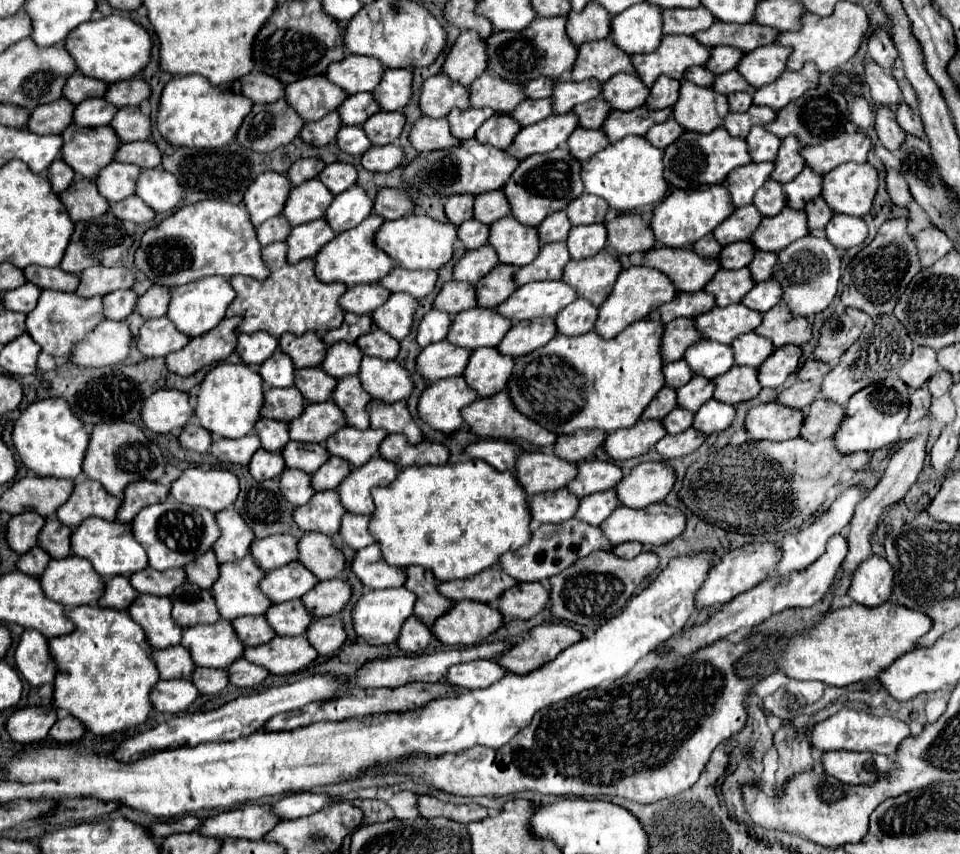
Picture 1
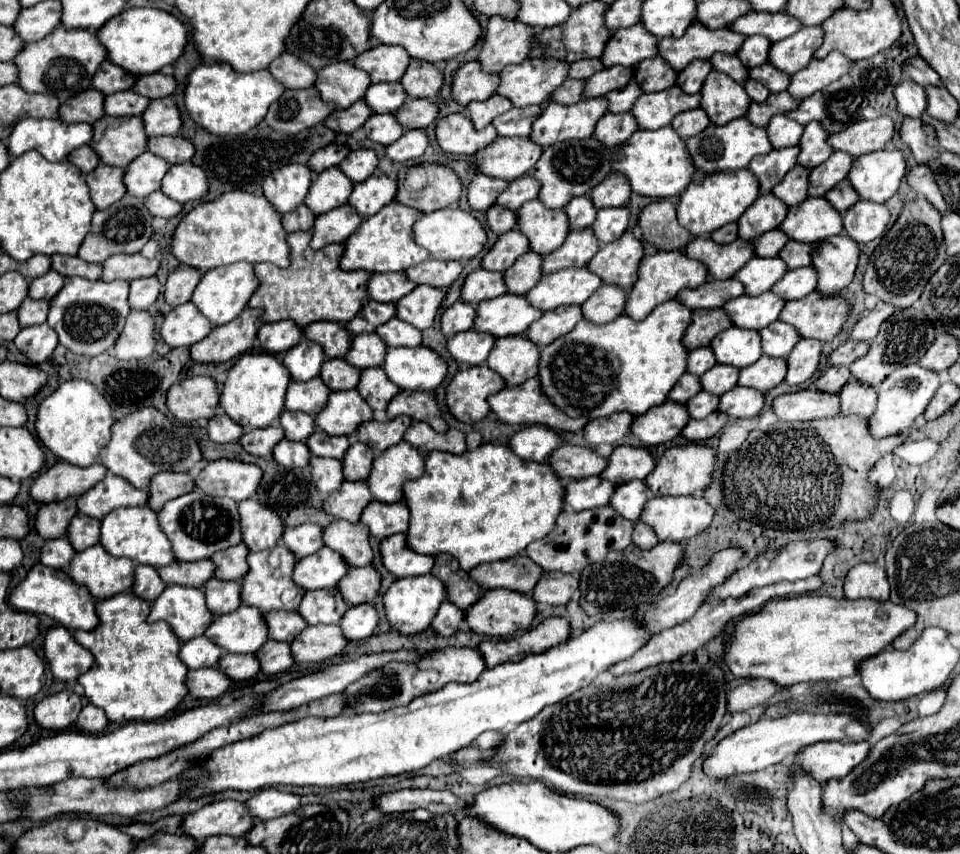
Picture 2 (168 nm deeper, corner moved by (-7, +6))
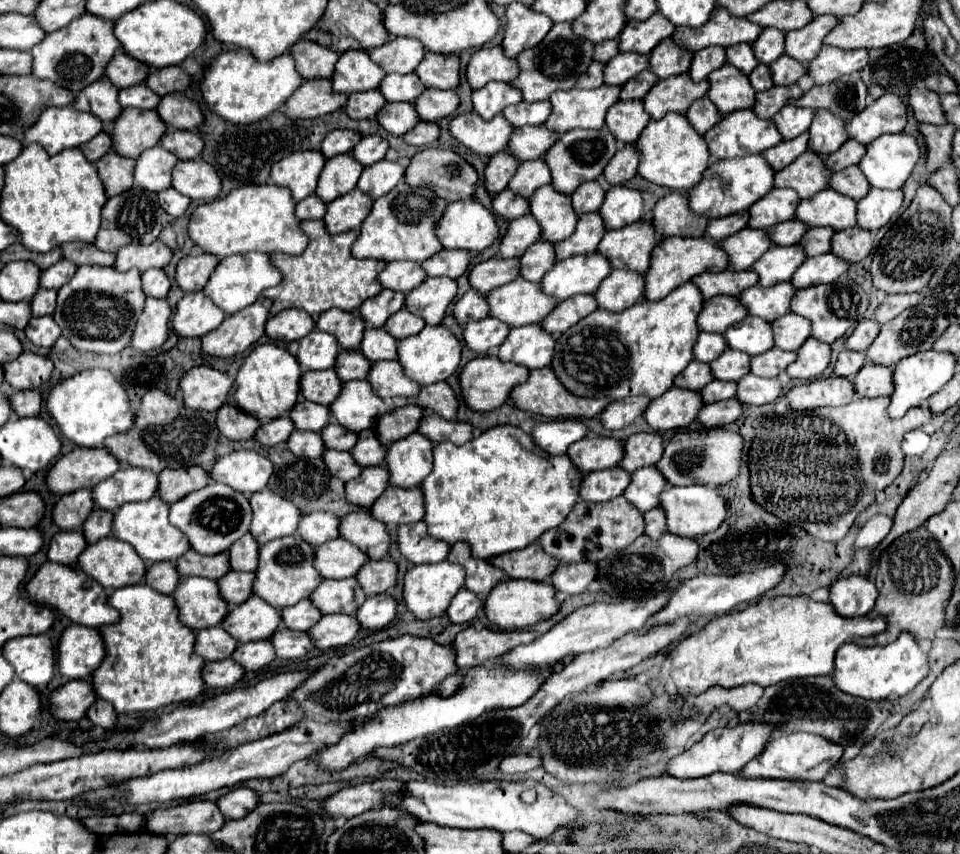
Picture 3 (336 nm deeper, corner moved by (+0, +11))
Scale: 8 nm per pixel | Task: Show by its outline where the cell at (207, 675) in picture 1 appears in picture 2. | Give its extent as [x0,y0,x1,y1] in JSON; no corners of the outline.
[217,653,259,681]

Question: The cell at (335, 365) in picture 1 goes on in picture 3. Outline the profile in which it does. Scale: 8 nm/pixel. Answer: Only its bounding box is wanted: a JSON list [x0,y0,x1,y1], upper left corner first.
[360,328,398,362]

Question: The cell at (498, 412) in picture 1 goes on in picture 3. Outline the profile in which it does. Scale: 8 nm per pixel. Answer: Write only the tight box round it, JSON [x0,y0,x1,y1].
[512,368,608,418]

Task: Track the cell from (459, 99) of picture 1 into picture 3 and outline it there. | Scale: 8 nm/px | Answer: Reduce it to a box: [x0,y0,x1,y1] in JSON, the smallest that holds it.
[466,46,518,90]

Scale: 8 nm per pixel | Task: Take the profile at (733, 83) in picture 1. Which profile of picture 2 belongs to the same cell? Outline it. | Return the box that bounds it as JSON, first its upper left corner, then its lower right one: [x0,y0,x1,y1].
[749,65,789,91]

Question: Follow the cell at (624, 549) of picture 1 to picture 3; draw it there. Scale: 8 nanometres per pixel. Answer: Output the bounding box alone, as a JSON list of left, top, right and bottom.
[644,506,666,538]

